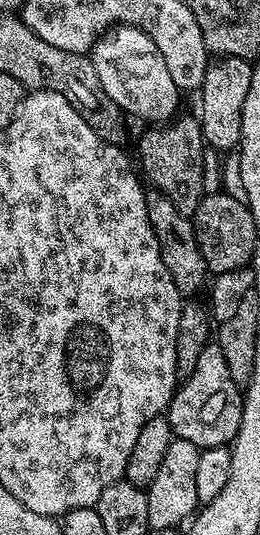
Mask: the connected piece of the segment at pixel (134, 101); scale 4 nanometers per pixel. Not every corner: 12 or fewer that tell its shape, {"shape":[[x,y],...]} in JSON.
{"shape":[[111,28],[94,43],[102,92],[166,122],[180,90],[156,42]]}

